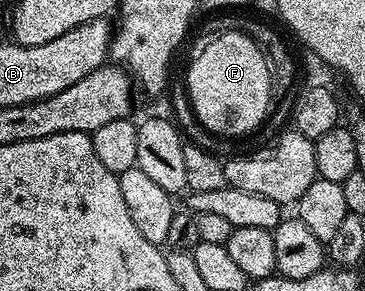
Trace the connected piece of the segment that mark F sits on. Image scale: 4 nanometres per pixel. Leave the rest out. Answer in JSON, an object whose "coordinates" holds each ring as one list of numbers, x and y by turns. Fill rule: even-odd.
{"coordinates":[[244,31,221,32,211,38,188,66,185,81,197,119,221,137,234,138,253,131,266,118,273,102,264,49]]}

